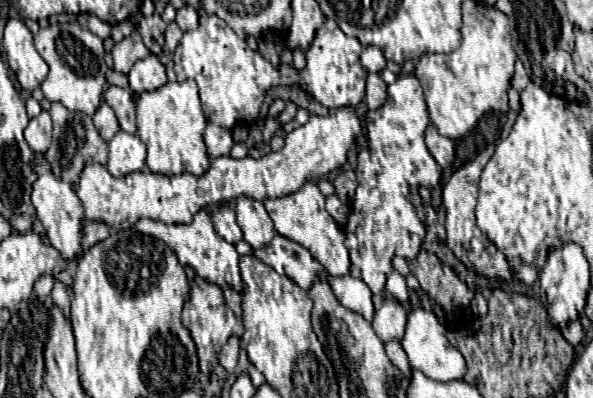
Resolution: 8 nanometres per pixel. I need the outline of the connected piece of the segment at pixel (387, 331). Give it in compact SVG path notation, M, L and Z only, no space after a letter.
M389 298L375 312L375 318L371 324L383 342L389 342L393 338L403 338L405 326L407 326L407 310L401 302L397 302L395 298Z

